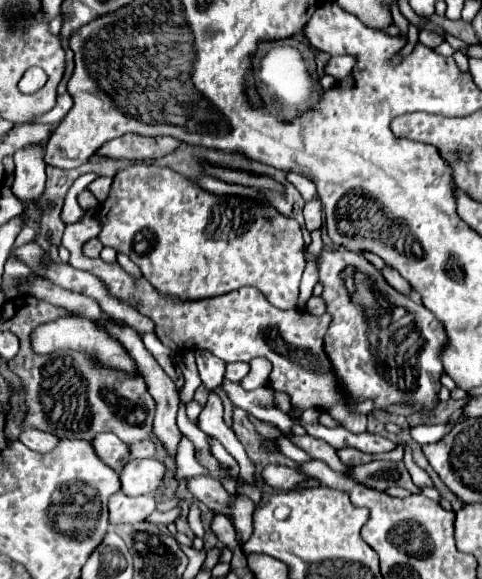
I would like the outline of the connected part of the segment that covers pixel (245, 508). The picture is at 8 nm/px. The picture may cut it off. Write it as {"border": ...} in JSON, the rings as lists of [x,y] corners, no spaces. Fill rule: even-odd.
{"border":[[[207,476],[189,478],[189,490],[211,512],[225,514],[231,518],[235,532],[237,532],[237,540],[241,540],[241,544],[251,538],[251,534],[253,534],[253,512],[255,512],[255,502],[251,498],[241,496],[241,494],[229,494],[221,486],[221,482],[207,478]]]}

